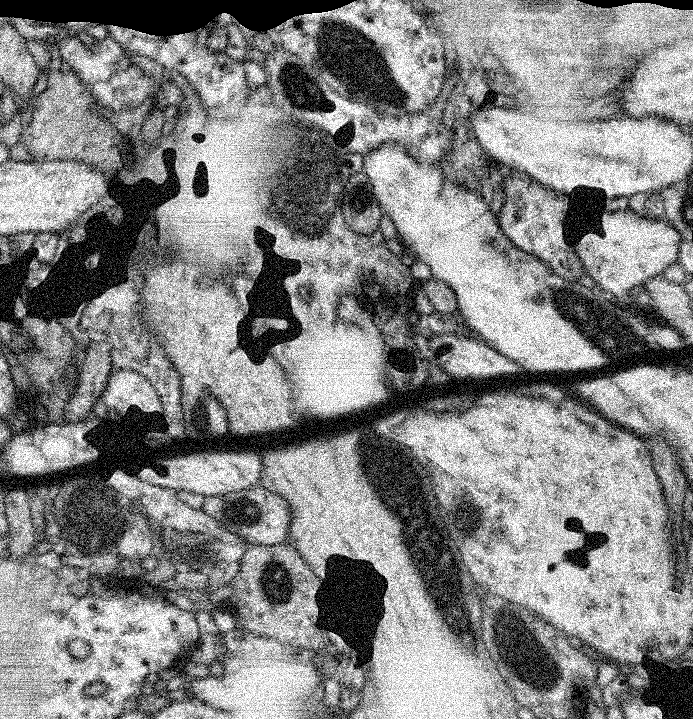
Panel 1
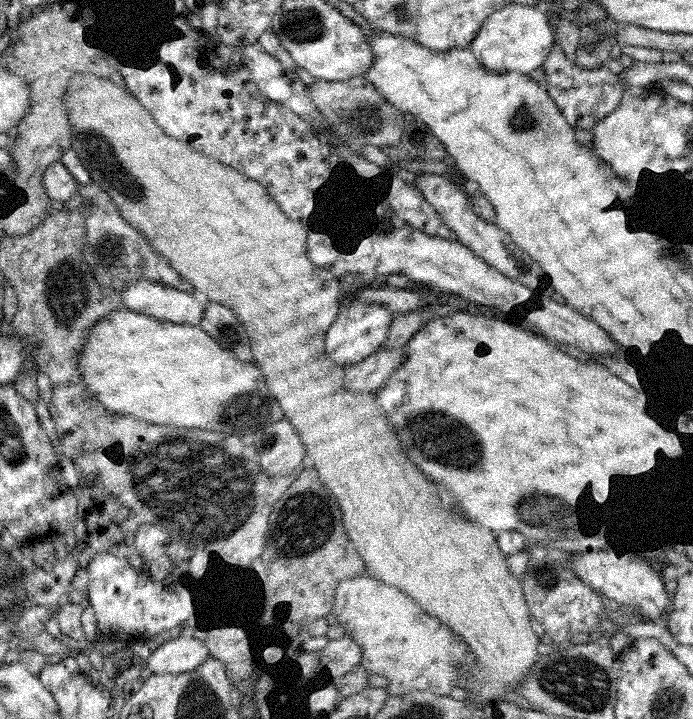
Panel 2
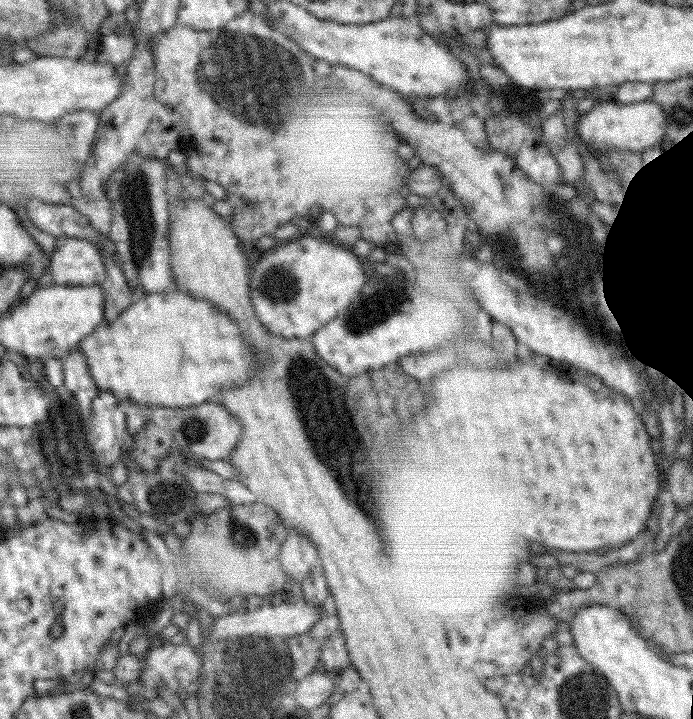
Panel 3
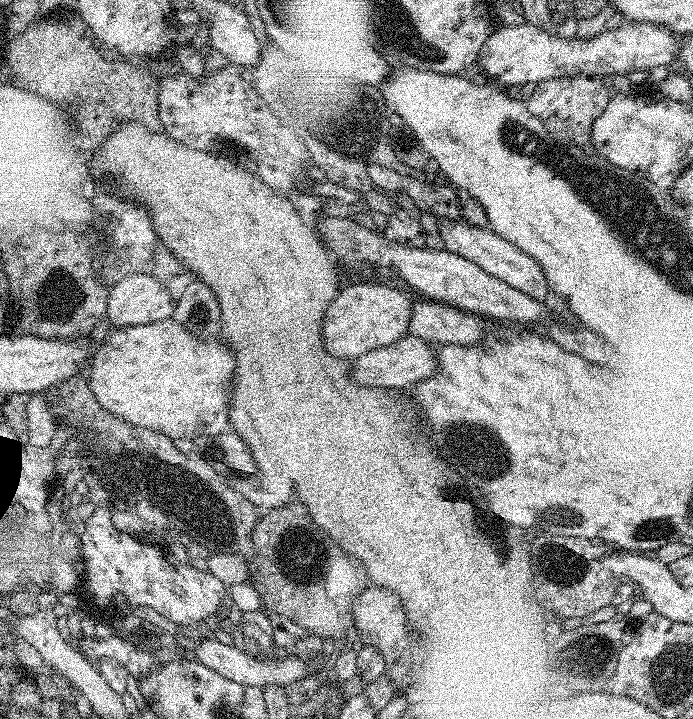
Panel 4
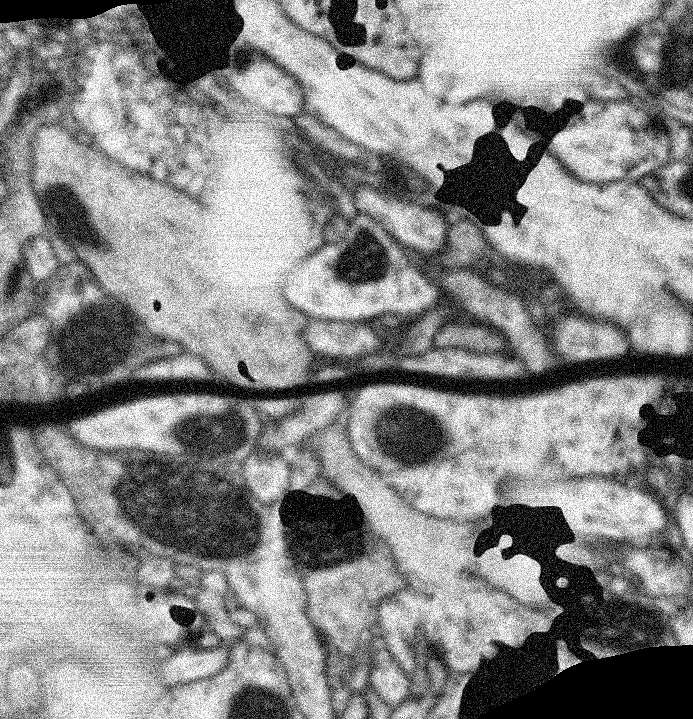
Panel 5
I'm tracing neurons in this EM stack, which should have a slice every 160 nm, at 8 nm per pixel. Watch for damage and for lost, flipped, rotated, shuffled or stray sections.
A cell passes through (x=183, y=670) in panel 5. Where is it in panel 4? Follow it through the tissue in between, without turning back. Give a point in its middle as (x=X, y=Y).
(x=232, y=664)

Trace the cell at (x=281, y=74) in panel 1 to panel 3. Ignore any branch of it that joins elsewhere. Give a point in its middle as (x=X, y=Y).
(x=397, y=52)

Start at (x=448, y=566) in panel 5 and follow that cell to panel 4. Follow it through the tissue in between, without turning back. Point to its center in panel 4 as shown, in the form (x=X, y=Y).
(x=337, y=451)

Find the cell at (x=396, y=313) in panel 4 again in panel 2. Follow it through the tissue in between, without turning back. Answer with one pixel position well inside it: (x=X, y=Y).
(x=359, y=330)

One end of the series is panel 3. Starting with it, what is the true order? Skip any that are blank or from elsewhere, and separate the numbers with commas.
3, 1, 4, 2, 5

